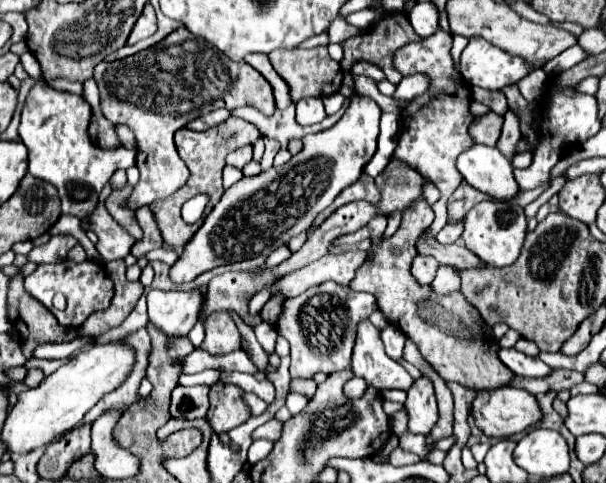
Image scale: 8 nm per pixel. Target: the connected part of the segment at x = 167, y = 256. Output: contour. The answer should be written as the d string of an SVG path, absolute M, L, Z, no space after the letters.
M157 248L157 250L153 250L153 252L149 252L147 256L145 256L149 262L151 260L161 260L161 262L165 262L165 264L175 264L177 262L177 252L175 250L171 250L171 248Z

